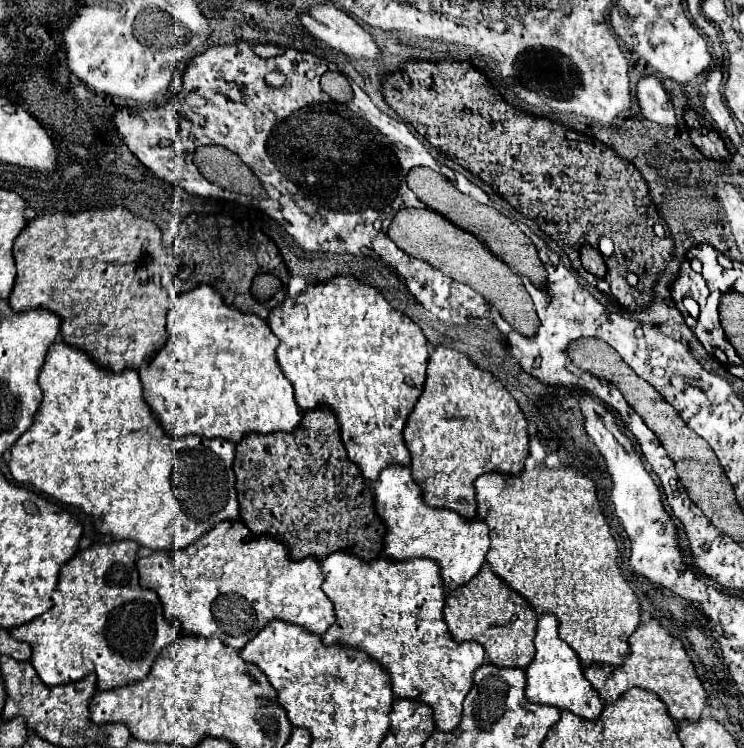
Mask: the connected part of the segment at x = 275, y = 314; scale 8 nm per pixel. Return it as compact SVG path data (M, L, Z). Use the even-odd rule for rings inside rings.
M336 276L324 284L316 284L316 286L308 286L300 296L296 298L286 298L282 306L274 308L272 314L268 316L268 326L272 328L274 336L280 340L280 346L278 346L278 364L286 376L286 380L294 386L294 398L296 398L296 404L302 408L302 410L312 410L312 408L318 408L318 406L328 406L334 414L336 414L336 420L340 424L340 430L342 430L342 442L346 446L346 452L350 456L352 462L358 464L362 476L368 480L368 482L374 482L380 472L386 468L386 466L392 466L392 464L400 464L400 466L410 466L410 452L404 444L404 438L402 438L402 430L404 430L404 424L406 424L406 418L408 414L412 412L418 396L422 394L422 388L424 388L424 378L426 378L426 366L428 366L428 344L426 344L426 338L422 334L422 330L402 312L394 310L378 290L374 290L372 286L356 280L354 276Z

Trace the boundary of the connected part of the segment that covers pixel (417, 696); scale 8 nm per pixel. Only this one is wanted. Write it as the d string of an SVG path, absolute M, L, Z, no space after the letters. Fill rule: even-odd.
M334 552L322 564L324 584L322 590L334 604L336 622L322 636L324 646L352 646L364 650L374 662L378 662L392 680L392 692L396 698L418 700L434 710L436 730L454 730L460 722L462 700L472 688L474 672L484 664L484 648L478 642L454 642L442 616L444 586L440 568L428 558L412 558L394 562L388 558L376 558L374 562L358 560L348 552Z

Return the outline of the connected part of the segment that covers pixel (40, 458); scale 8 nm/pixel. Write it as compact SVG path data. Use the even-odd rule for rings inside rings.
M56 342L50 346L46 362L40 370L40 388L44 392L42 404L38 408L38 414L32 422L32 426L18 438L18 442L12 446L12 460L10 460L10 472L14 476L16 482L30 486L62 504L70 504L80 508L82 512L86 512L88 516L94 518L94 528L98 530L98 534L102 536L110 536L112 540L134 540L140 546L146 546L150 550L180 550L186 548L190 544L194 544L198 538L202 538L206 532L210 532L216 524L228 520L228 522L236 522L238 520L238 498L236 498L236 488L234 488L234 472L232 472L232 460L234 460L234 444L228 440L220 440L220 438L204 438L204 436L186 436L184 442L186 446L178 452L172 450L172 438L164 432L162 426L158 426L158 422L154 422L144 398L142 398L142 384L138 378L136 370L124 370L122 374L114 374L108 370L102 370L100 366L96 366L90 358L86 358L88 354L70 348L64 342Z

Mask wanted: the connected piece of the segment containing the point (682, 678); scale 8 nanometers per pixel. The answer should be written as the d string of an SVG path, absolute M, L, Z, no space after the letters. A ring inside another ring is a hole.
M648 620L646 624L640 624L628 642L630 642L630 656L622 666L612 668L604 664L598 666L592 664L584 672L592 688L600 694L602 702L606 704L616 702L626 690L642 688L654 692L666 704L668 714L674 722L684 722L684 720L698 722L702 710L706 708L706 692L694 672L688 654L682 648L682 642L672 638L656 620Z

